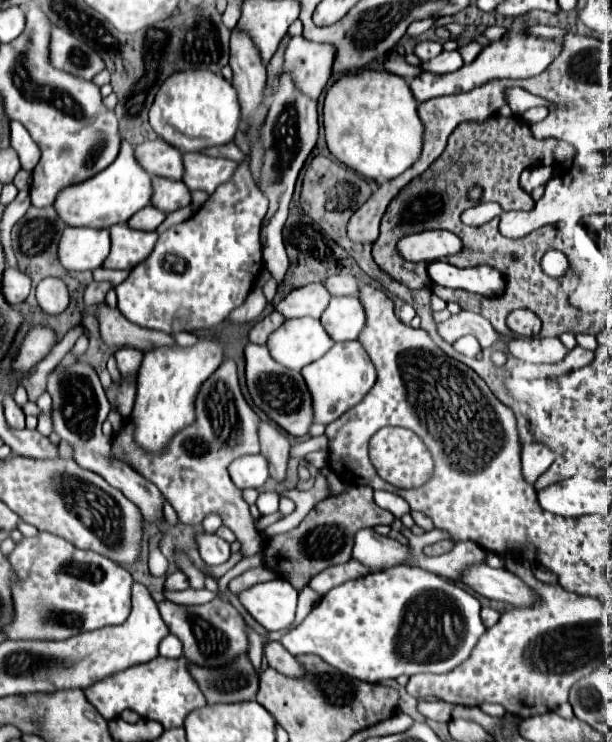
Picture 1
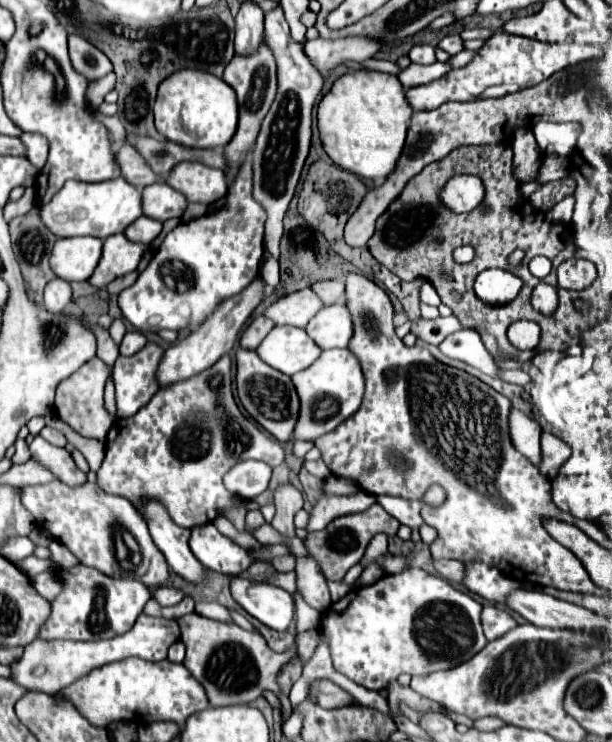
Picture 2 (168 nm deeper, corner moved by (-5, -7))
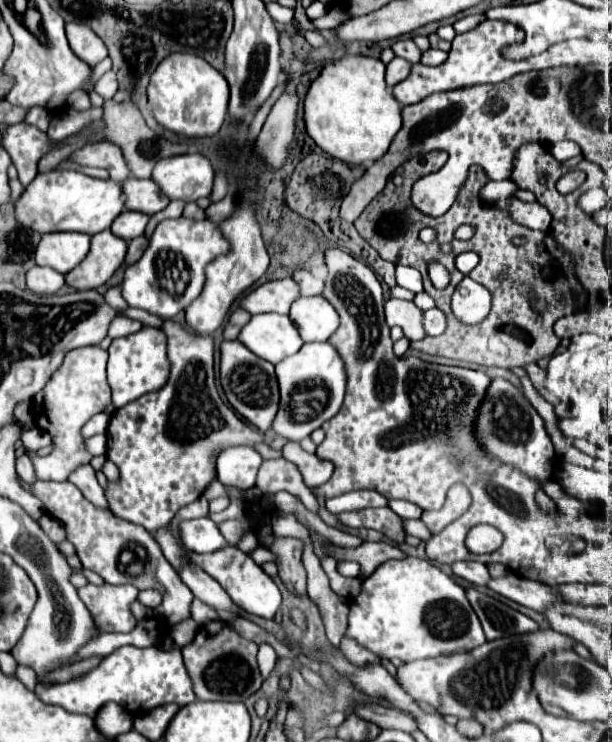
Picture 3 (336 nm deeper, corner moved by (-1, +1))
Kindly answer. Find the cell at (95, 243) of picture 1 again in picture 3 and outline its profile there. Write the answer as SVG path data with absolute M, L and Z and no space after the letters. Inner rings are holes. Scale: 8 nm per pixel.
M78 232L44 234L36 248L36 264L68 274L86 258L90 250L90 238L90 234Z

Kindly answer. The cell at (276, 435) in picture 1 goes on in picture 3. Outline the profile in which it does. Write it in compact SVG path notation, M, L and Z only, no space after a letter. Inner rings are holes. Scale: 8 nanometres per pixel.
M276 536L270 550L276 554L278 574L282 582L298 594L306 594L306 570L302 566L302 542L298 538Z

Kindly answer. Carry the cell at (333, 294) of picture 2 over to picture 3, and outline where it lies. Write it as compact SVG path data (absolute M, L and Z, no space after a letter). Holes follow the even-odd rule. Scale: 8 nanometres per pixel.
M296 270L292 278L300 284L300 294L302 296L318 296L318 294L322 294L324 280L312 276L308 270Z

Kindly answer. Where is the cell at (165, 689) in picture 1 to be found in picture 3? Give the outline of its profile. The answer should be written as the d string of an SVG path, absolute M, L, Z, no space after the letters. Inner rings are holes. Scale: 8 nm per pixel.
M122 646L114 650L110 656L106 656L96 668L90 672L72 678L62 684L36 684L34 692L40 700L46 704L58 704L68 712L74 714L86 714L90 718L96 716L96 712L106 702L116 702L124 710L132 714L148 712L162 704L178 704L186 706L196 700L192 690L192 680L184 668L180 650L160 650L160 648L134 648L134 646Z

